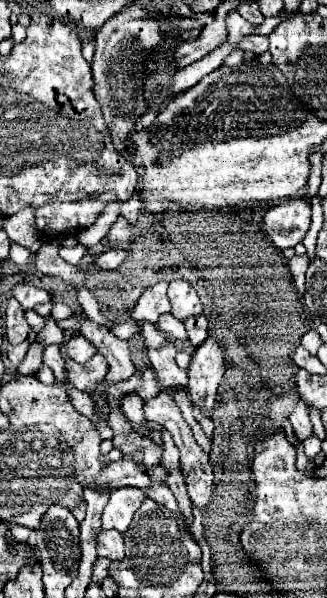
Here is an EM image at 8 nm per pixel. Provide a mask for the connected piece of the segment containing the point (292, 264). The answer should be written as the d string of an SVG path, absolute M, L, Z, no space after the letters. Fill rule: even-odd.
M307 254L305 256L293 256L293 260L289 260L289 272L291 272L291 278L293 278L293 284L297 288L299 294L305 292L305 280L303 280L303 274L309 266L309 258Z

